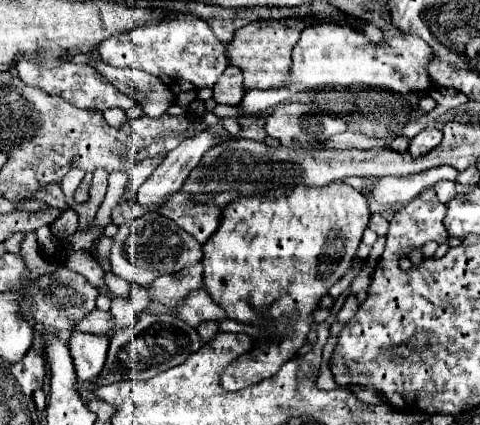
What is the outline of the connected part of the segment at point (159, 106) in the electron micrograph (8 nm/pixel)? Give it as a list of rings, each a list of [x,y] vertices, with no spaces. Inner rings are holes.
[[[86,53],[90,57],[90,65],[102,73],[118,91],[126,93],[128,97],[138,99],[142,105],[144,113],[152,119],[158,119],[166,113],[166,109],[174,103],[176,95],[170,91],[170,87],[160,79],[150,73],[144,73],[142,69],[124,69],[124,67],[114,67],[102,57],[94,53]]]

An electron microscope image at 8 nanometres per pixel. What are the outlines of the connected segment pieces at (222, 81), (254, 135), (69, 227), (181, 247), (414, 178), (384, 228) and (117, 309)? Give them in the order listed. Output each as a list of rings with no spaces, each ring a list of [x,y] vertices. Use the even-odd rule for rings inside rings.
[[[226,67],[226,73],[222,73],[222,77],[214,85],[214,99],[216,103],[238,105],[244,97],[244,91],[242,71],[238,67]]]
[[[240,117],[238,119],[242,131],[238,137],[248,137],[248,139],[258,139],[262,141],[266,137],[264,131],[264,119],[262,117]]]
[[[68,209],[66,213],[62,213],[62,215],[50,225],[50,231],[52,231],[56,237],[60,237],[60,239],[72,235],[76,229],[78,229],[78,215],[76,215],[76,211],[72,211],[72,209]]]
[[[146,213],[134,219],[132,223],[120,225],[110,253],[112,273],[138,285],[150,285],[156,277],[166,273],[178,273],[186,267],[200,263],[200,259],[202,259],[200,243],[168,217],[154,213],[150,215]]]
[[[442,165],[442,167],[432,167],[428,171],[410,175],[410,177],[368,177],[370,185],[372,185],[372,195],[368,195],[370,199],[378,201],[378,203],[408,203],[412,201],[418,193],[422,193],[424,189],[432,187],[434,181],[456,181],[458,177],[458,169],[450,167],[450,165]]]
[[[374,213],[370,217],[370,225],[368,225],[372,231],[376,231],[378,235],[386,235],[388,233],[388,221],[380,215],[380,213]]]
[[[114,297],[112,299],[112,309],[110,309],[110,313],[112,313],[112,317],[114,317],[114,321],[116,321],[116,325],[104,335],[104,337],[112,337],[118,329],[124,329],[124,327],[130,327],[132,323],[136,323],[138,321],[138,315],[136,315],[136,311],[132,309],[132,305],[130,305],[130,301],[128,299],[120,299],[120,297]]]

